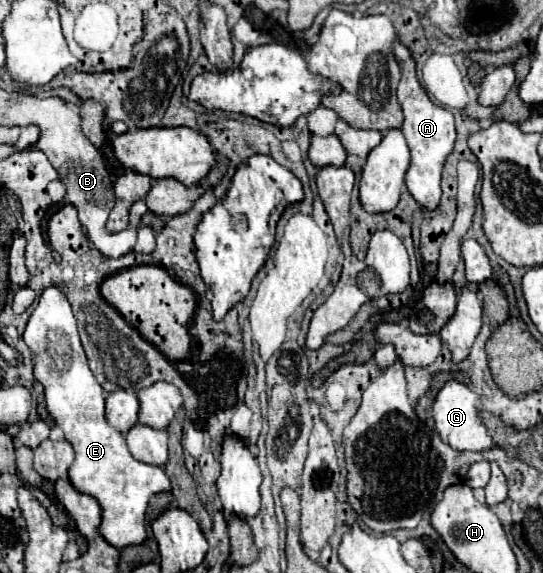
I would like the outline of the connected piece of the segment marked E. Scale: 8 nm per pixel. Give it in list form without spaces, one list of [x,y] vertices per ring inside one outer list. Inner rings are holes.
[[[49,287],[41,293],[23,339],[33,351],[33,375],[45,387],[47,411],[75,449],[75,461],[67,475],[69,483],[79,493],[87,493],[97,499],[101,507],[99,533],[107,543],[117,549],[143,543],[147,537],[147,501],[155,493],[169,491],[171,483],[161,467],[133,459],[125,437],[105,421],[105,393],[87,365],[71,305],[59,287]]]

